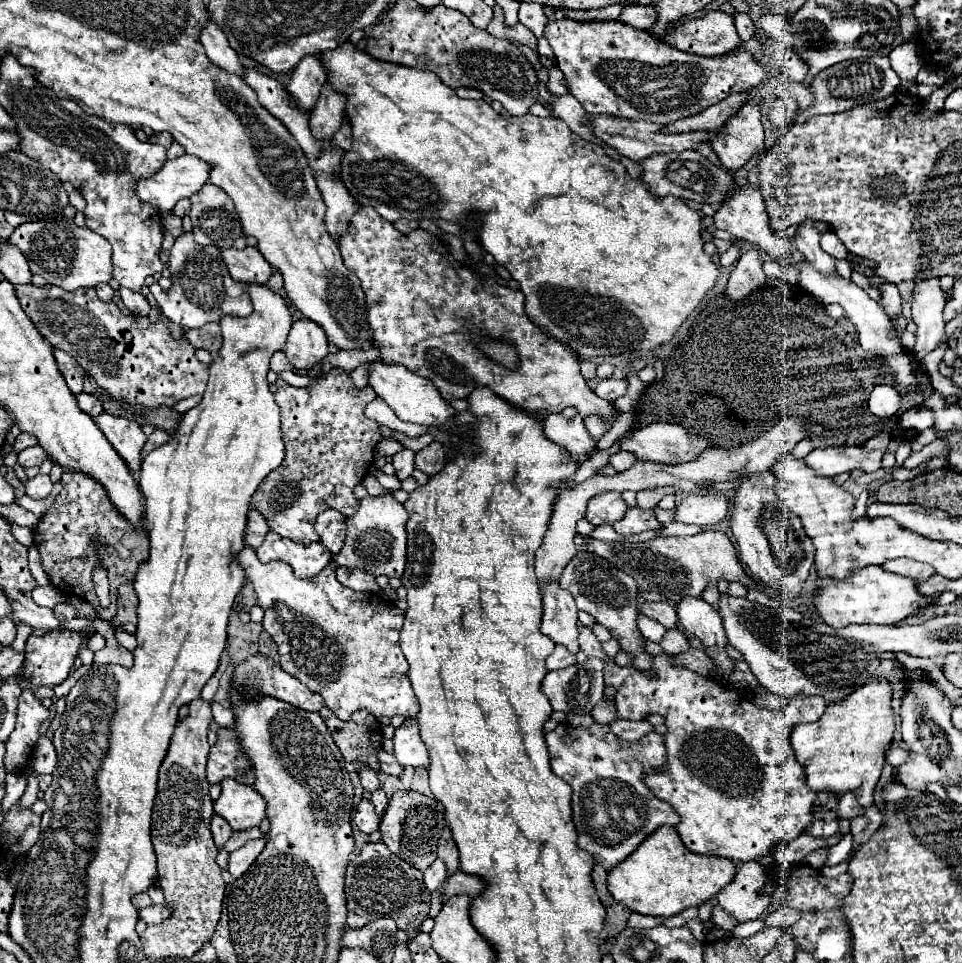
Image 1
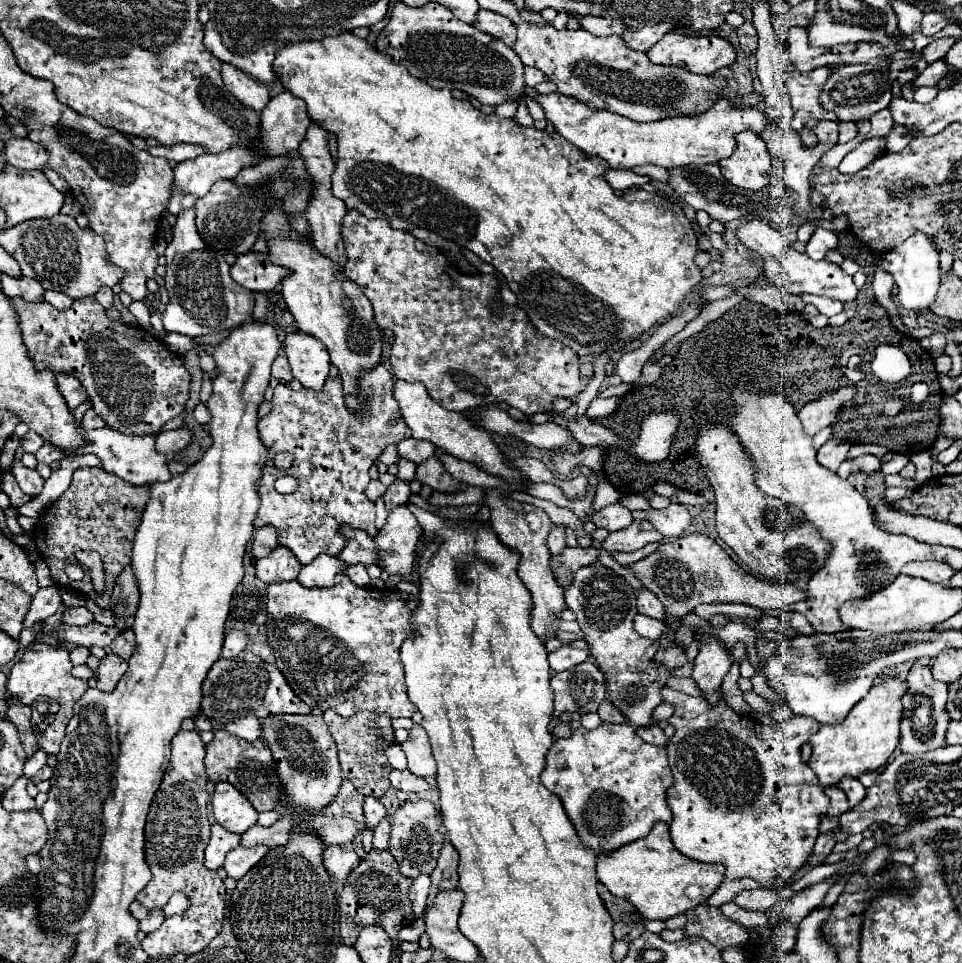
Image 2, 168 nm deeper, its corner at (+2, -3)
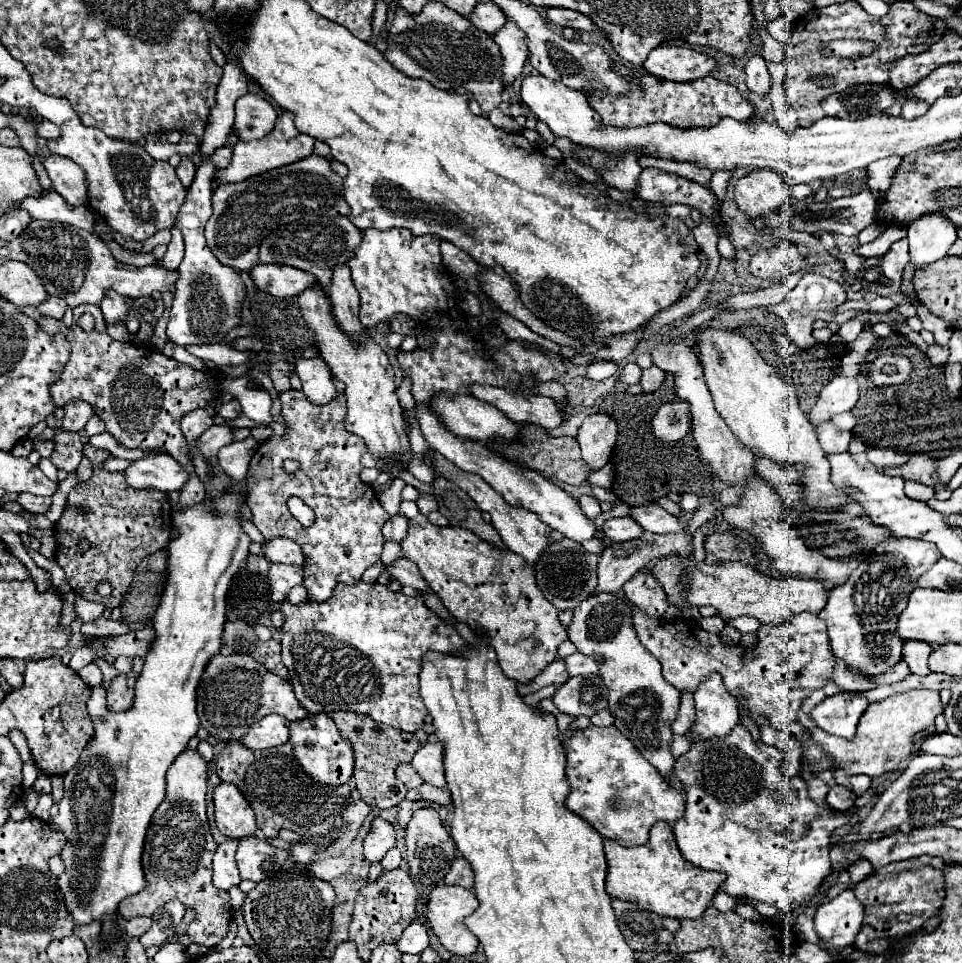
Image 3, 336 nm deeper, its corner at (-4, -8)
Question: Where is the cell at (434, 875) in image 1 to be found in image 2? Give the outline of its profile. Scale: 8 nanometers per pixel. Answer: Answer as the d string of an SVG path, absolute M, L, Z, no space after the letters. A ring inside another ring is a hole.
M421 874L413 880L413 886L409 890L409 898L411 898L411 906L413 906L413 914L415 918L419 918L427 906L427 896L429 896L429 888L431 888L431 878L427 874Z

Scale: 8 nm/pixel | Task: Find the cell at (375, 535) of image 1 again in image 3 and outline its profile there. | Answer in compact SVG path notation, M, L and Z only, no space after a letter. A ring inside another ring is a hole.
M417 515L409 521L409 531L407 537L401 541L401 547L403 555L417 563L421 575L425 577L433 593L449 609L449 613L489 641L489 645L497 653L499 667L507 677L517 683L531 683L539 673L543 673L549 663L557 659L557 647L567 639L567 631L557 619L555 605L549 603L535 585L535 569L527 565L523 557L491 547L463 527L437 527L429 523L425 515Z

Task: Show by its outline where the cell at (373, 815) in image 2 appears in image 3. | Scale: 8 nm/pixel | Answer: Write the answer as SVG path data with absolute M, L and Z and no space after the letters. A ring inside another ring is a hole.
M375 817L371 831L363 841L363 853L369 861L381 861L389 849L395 847L395 829L387 821Z

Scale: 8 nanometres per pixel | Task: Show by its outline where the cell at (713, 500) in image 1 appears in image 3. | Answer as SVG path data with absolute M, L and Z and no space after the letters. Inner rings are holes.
M647 503L647 505L639 505L639 507L631 507L629 517L635 519L649 533L663 535L663 533L673 533L673 531L685 529L685 525L679 521L679 517L669 515L657 503Z

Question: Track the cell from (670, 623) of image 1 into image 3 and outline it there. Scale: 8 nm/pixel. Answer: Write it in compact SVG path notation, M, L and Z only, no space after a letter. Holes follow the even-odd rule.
M637 573L623 585L625 597L651 617L663 617L669 607L667 595L651 573Z

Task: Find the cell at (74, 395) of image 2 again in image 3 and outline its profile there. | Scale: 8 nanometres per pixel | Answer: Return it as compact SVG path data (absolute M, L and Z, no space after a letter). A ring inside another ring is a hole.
M71 401L65 405L65 417L63 417L63 429L65 431L83 431L89 417L93 415L89 403L85 401Z

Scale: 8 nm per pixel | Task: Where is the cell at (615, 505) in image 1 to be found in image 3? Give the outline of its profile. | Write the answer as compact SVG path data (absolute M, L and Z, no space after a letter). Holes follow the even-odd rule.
M615 517L605 521L603 535L615 543L625 543L639 539L643 535L643 529L631 517Z

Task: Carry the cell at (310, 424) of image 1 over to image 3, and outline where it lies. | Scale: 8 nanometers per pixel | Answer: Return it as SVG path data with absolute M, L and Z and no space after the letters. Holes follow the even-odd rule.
M289 389L289 391L279 393L279 399L281 399L281 407L283 407L281 415L287 423L287 435L283 435L283 437L273 435L269 441L265 441L257 447L257 451L249 463L249 473L247 473L247 485L249 485L247 507L251 509L251 521L263 533L265 539L287 537L303 549L303 553L305 553L303 585L305 585L311 601L323 603L331 597L337 583L345 583L345 585L359 583L365 569L369 569L371 565L375 565L379 561L379 555L383 549L381 527L389 519L389 515L381 507L375 491L359 479L359 473L363 469L361 455L367 453L367 447L361 437L349 433L343 425L345 395L339 393L327 405L313 405L311 401L307 401L303 391ZM283 459L299 461L301 463L299 471L287 473L283 469ZM289 497L299 497L305 505L309 505L313 509L317 519L311 527L303 527L297 519L293 519L293 515L287 509Z

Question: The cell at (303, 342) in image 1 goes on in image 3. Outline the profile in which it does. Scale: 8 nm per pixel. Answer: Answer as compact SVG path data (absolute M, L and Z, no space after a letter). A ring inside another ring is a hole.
M321 357L297 359L295 369L301 379L301 391L313 405L325 405L335 399L337 389L333 385L333 375Z

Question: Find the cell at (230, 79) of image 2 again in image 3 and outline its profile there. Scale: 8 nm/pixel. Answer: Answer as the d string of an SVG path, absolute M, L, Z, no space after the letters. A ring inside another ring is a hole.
M243 95L235 103L235 125L233 135L239 141L261 139L275 127L277 113L273 105L257 95Z

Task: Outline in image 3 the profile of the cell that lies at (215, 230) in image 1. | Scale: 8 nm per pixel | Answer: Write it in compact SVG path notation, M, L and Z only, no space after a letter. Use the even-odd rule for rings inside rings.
M311 155L239 183L219 185L213 193L213 215L205 225L205 239L219 263L235 271L251 271L257 265L261 241L273 229L319 215L347 217L351 215L351 207L343 199L343 179L331 171L327 159Z

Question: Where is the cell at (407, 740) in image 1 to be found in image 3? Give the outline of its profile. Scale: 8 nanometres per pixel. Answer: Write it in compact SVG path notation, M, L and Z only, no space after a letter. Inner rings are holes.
M429 735L425 745L415 753L413 767L417 773L435 787L445 787L445 775L443 775L443 743L435 739L435 735Z

